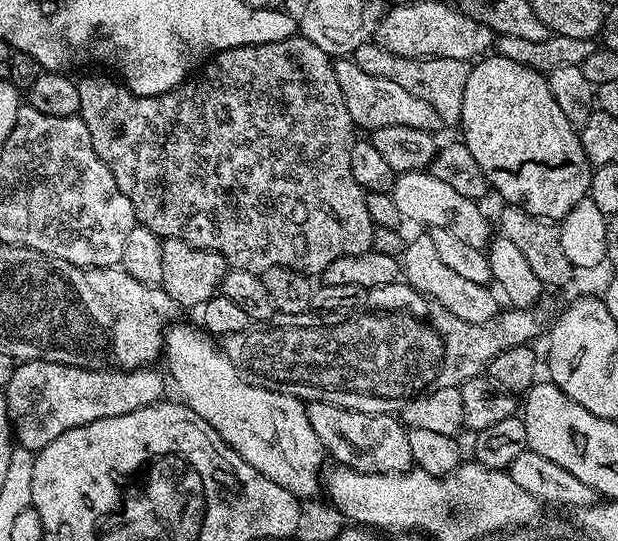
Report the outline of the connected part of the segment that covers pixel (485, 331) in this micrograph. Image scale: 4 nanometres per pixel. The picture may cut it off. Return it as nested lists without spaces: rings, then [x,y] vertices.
[[[398,280],[386,286],[380,286],[368,291],[365,295],[364,303],[358,306],[356,310],[329,312],[324,316],[317,312],[277,314],[264,324],[257,324],[252,328],[246,328],[234,334],[226,334],[223,338],[223,342],[225,342],[223,343],[223,349],[225,355],[231,360],[231,364],[236,368],[237,373],[241,377],[246,378],[248,382],[253,383],[254,386],[262,386],[268,390],[290,394],[304,400],[306,403],[326,402],[327,404],[335,404],[348,410],[354,410],[355,412],[393,414],[400,411],[401,407],[406,406],[412,398],[418,398],[420,394],[428,394],[429,391],[438,390],[444,386],[460,387],[462,382],[482,377],[489,369],[489,361],[499,352],[503,352],[507,348],[515,348],[516,346],[528,346],[534,341],[532,338],[537,338],[540,334],[542,337],[550,325],[551,314],[541,309],[530,308],[519,310],[516,308],[505,308],[498,312],[491,322],[468,322],[467,320],[459,320],[459,316],[455,316],[455,312],[447,312],[447,308],[443,308],[443,304],[439,304],[434,298],[426,298],[424,294],[420,294],[418,290],[411,288],[403,280]]]

